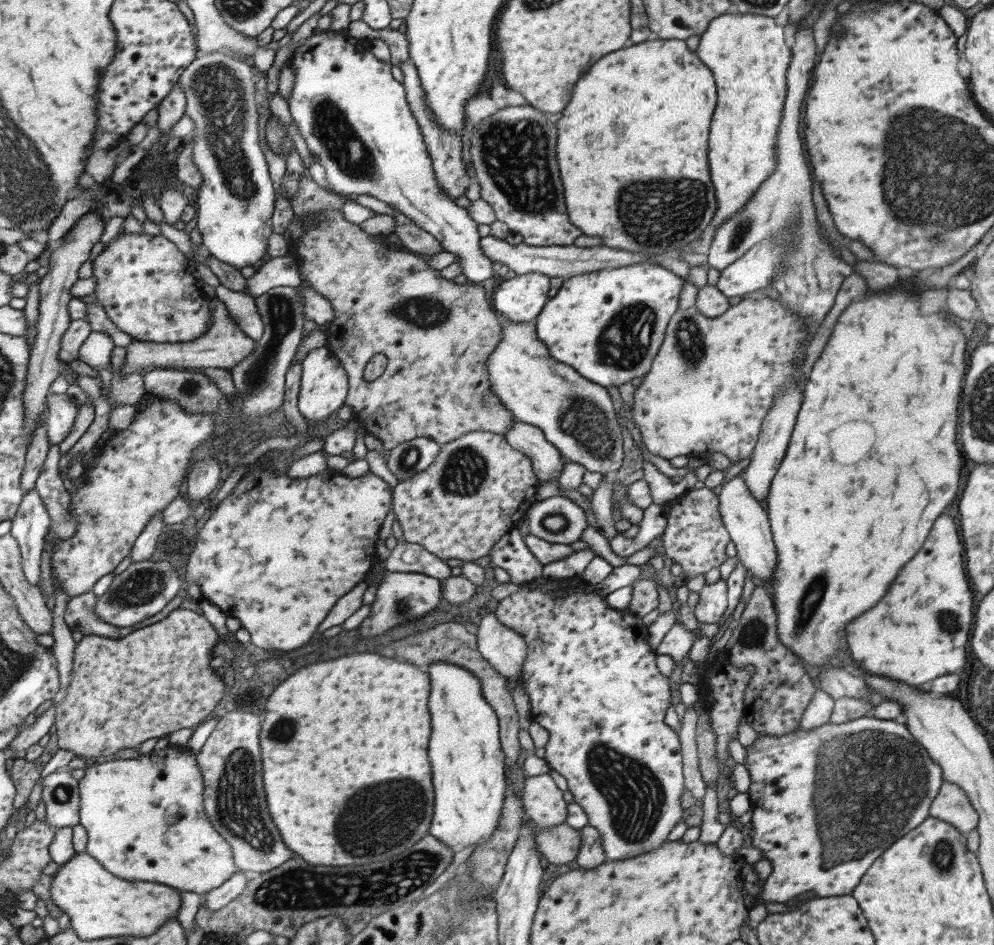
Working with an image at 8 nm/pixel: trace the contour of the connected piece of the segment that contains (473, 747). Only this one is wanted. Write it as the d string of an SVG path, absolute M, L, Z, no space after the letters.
M435 661L426 673L431 714L427 758L434 792L428 834L454 851L471 844L481 848L497 826L506 785L496 714L483 698L479 680L468 670Z

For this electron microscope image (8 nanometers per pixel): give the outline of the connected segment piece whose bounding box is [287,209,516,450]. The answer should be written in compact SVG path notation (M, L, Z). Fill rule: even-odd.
M319 209L319 215L323 217L323 222L318 223L314 215L305 215L304 220L300 224L305 236L301 237L297 244L289 244L287 256L293 257L298 263L298 272L317 294L323 296L329 301L333 311L332 319L329 324L325 325L326 344L325 346L334 354L340 365L344 368L348 378L348 389L344 404L352 408L352 414L355 420L361 425L361 428L367 434L377 438L386 450L401 444L403 441L409 441L413 438L426 437L436 442L439 446L467 434L467 432L491 432L504 437L505 432L511 428L511 423L516 420L513 415L500 403L500 400L490 390L490 382L486 371L486 360L490 352L500 339L501 326L497 323L495 315L491 312L488 302L485 301L485 290L478 284L456 284L453 281L445 281L437 271L433 270L427 261L420 258L411 251L396 251L394 248L388 248L385 244L375 242L361 231L360 226L347 222L341 216L341 209L324 210ZM375 354L384 354L387 363L384 371L373 381L367 382L363 380L363 368L371 356Z

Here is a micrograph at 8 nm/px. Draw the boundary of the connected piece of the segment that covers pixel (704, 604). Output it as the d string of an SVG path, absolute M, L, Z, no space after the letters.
M726 581L704 584L698 593L693 614L698 623L716 624L726 607Z

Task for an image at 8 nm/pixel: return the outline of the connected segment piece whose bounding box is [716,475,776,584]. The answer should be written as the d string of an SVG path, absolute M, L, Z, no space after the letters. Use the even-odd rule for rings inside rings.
M738 475L725 481L721 491L719 491L719 495L716 497L722 523L730 536L730 541L734 544L735 556L739 559L739 563L755 578L771 584L776 564L775 547L772 541L767 513L751 497L751 493L749 493L745 483L743 483L743 478L738 477Z

